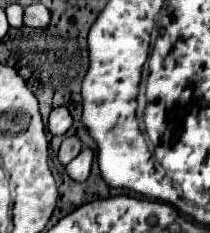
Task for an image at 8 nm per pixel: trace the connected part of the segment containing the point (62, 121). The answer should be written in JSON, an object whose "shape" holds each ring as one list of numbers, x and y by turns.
{"shape":[[55,107,49,115,49,121,47,121,47,129,53,133,53,135,65,135,65,131,71,127,73,123,73,117,71,113,67,111,67,107]]}

